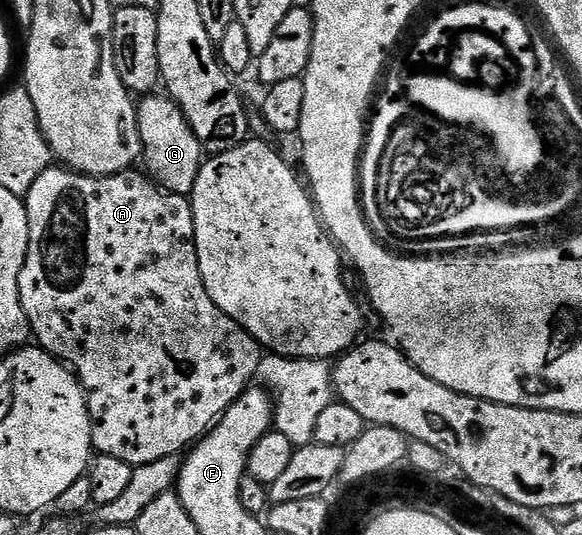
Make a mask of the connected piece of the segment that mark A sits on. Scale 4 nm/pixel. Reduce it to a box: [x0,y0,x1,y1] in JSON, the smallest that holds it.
[19,164,265,468]

